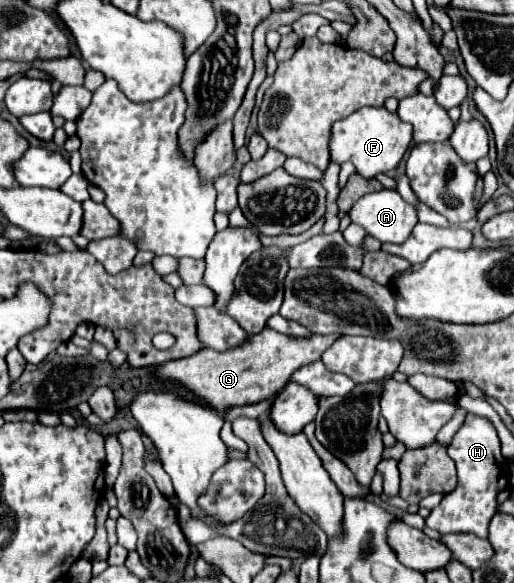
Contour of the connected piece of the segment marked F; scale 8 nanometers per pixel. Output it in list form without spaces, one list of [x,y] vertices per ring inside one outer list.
[[[363,107],[359,109],[357,113],[337,121],[331,129],[331,141],[329,141],[329,147],[331,147],[331,161],[335,163],[345,163],[345,161],[351,161],[355,167],[357,167],[357,173],[361,173],[363,177],[375,177],[377,173],[385,173],[389,169],[395,169],[397,163],[403,159],[405,151],[409,149],[413,141],[413,125],[401,121],[395,113],[389,113],[385,107]]]

